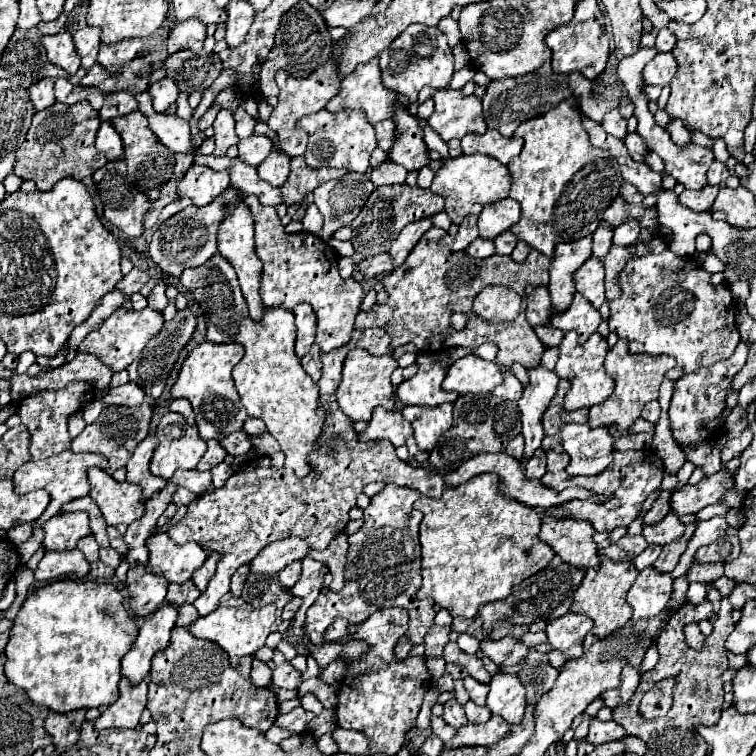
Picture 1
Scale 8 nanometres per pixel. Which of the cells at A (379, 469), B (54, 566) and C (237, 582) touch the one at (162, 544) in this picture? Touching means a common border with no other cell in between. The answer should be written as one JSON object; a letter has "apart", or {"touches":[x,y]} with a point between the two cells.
{"A":{"touches":[185,542]},"B":"apart","C":"apart"}

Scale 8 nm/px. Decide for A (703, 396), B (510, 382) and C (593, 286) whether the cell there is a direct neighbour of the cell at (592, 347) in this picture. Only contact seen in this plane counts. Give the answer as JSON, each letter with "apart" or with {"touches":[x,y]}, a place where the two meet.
{"A":"apart","B":"apart","C":"apart"}

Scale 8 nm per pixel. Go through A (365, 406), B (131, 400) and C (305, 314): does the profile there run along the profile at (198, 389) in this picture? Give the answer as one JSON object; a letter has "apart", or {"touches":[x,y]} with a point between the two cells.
{"A":"apart","B":"apart","C":"apart"}

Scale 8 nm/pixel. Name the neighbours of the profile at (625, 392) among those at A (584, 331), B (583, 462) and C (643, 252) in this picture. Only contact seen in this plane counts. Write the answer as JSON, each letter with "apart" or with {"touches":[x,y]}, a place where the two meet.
{"A":"apart","B":{"touches":[597,426]},"C":{"touches":[651,354]}}

